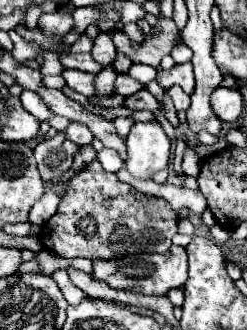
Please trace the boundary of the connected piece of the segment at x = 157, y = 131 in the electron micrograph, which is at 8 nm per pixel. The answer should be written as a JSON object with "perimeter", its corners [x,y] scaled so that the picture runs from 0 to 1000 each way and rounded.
{"perimeter":[[[547,373],[514,409],[506,512],[563,542],[619,542],[628,524],[676,512],[692,494],[692,427],[644,373]]]}

